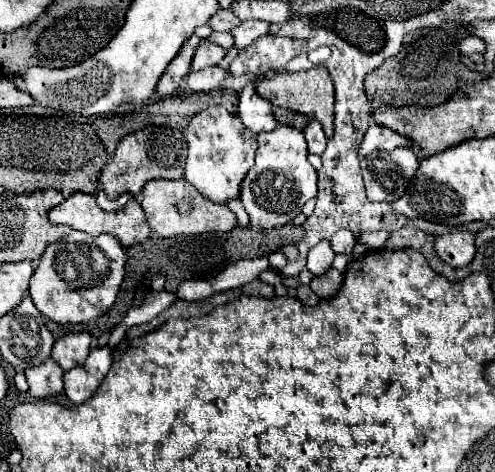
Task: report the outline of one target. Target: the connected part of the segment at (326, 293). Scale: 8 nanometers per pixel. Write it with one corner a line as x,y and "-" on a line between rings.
328,269
320,275
320,283
312,283
312,291
320,297
320,299
328,299
332,297
338,289
340,289
340,283
344,281
344,275
336,269

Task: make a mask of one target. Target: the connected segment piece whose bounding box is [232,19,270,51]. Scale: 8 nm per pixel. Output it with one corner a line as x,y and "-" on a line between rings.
252,19
252,21
244,21
240,27
236,27
236,31
232,31
236,43
234,47
236,49
244,49
248,47
250,43
254,43
258,37
262,35
268,35
270,31
270,23
268,21
258,21
258,19

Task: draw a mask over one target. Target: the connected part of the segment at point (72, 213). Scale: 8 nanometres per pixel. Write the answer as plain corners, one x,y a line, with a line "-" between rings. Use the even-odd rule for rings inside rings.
74,193
70,195
68,199
64,199
60,205
56,205
54,209
48,211
48,217
52,223
60,223
60,225
68,225
72,229
78,229
78,231
86,231
90,235
102,235
102,233
108,233
116,239
120,239
120,243
124,247
130,247
134,243
142,243
150,237
150,227
146,223
146,217
144,217
144,211
140,207
140,203
136,199
130,199
124,207
120,207
118,211
102,211
96,203
96,197
92,195
86,195
86,193

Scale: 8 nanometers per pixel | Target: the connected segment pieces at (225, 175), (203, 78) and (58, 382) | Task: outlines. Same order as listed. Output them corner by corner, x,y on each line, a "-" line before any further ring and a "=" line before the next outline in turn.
216,105
200,111
192,117
188,127
184,129
188,141
188,159
184,177
190,181
206,199
214,203
228,203
240,197
240,185
246,173
254,167
256,155
256,133
246,129
242,121
228,113
226,107
=
208,67
200,71
190,71
186,77
186,89
192,93
208,93
220,87
226,73
220,67
=
48,359
48,363
44,363
40,367
28,369
26,379
30,383
30,393
34,397
38,397
38,399
58,395
62,391
62,387
64,387
62,375
64,375
64,371
56,367
54,359

